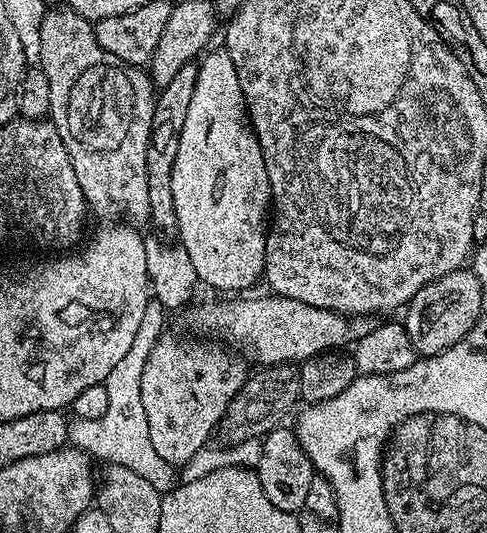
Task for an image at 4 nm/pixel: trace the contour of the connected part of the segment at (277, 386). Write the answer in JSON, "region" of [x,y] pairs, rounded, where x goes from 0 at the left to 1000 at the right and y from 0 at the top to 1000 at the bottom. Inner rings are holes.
{"region":[[[589,683],[583,687],[548,687],[528,696],[532,702],[515,700],[507,707],[505,719],[493,728],[489,741],[478,747],[468,758],[464,777],[458,780],[454,792],[448,794],[444,809],[446,820],[456,820],[454,826],[464,833],[478,833],[487,829],[517,827],[522,824],[540,824],[546,816],[563,807],[573,805],[581,797],[579,792],[595,775],[606,775],[604,760],[614,758],[618,749],[616,705],[614,689],[604,683]]]}

